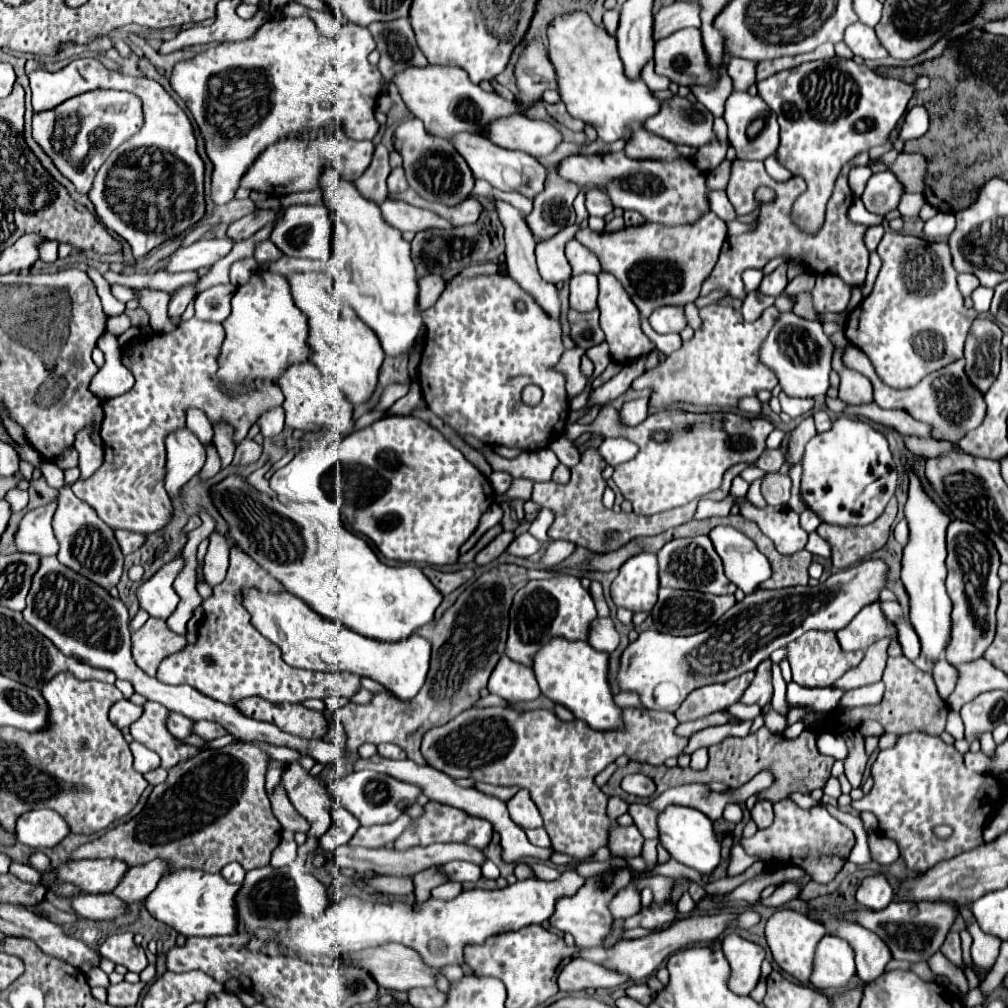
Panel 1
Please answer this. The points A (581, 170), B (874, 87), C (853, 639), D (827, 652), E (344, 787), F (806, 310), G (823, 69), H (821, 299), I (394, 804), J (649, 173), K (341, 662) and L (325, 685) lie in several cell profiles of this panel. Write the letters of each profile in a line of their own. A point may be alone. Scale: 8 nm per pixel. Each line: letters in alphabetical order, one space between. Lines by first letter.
A J
B G
C
D
E I
F
H
K
L

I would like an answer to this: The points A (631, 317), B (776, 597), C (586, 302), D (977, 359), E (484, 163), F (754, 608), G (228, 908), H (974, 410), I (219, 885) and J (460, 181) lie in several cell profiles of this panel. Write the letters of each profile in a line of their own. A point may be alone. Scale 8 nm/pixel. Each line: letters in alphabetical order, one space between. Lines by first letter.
A
B F
C
D
E
G I
H
J

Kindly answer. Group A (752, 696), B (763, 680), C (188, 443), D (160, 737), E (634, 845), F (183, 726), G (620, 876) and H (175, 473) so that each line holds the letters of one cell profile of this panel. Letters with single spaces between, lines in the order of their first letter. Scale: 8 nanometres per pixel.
A B
C H
D
E
F
G

